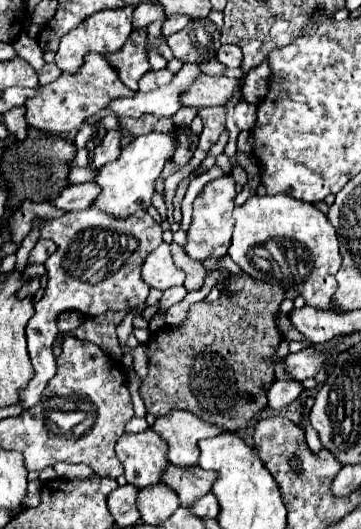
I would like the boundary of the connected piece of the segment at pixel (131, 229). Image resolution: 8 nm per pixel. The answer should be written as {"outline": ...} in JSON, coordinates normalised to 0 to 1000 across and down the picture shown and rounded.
{"outline":[[[271,395],[188,399],[172,410],[144,414],[144,418],[116,414],[116,410],[94,410],[89,429],[100,429],[111,437],[116,452],[150,456],[161,463],[161,471],[122,497],[127,520],[133,520],[133,539],[127,539],[122,561],[105,573],[94,573],[94,599],[78,607],[78,618],[72,618],[78,667],[83,667],[83,682],[94,690],[94,701],[100,701],[94,716],[55,743],[55,766],[66,766],[72,773],[100,766],[100,758],[111,758],[122,732],[155,709],[155,675],[144,667],[150,641],[161,637],[155,599],[166,599],[166,592],[177,592],[177,588],[208,586],[238,599],[266,599],[266,595],[283,595],[294,588],[343,588],[343,580],[371,584],[388,573],[399,573],[404,561],[410,561],[416,543],[393,527],[393,497],[449,459],[449,433],[410,406],[410,399],[371,403],[355,414],[316,414],[316,410],[305,410],[305,406],[294,406]]]}

